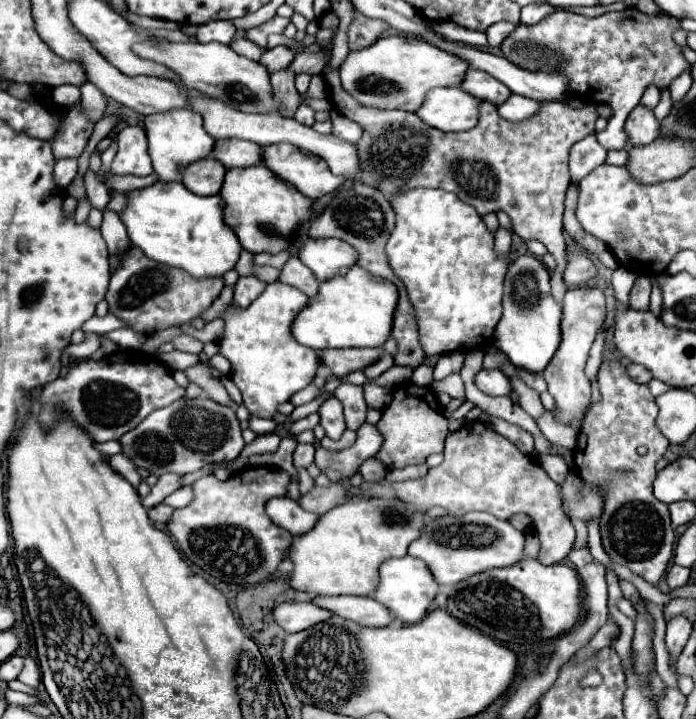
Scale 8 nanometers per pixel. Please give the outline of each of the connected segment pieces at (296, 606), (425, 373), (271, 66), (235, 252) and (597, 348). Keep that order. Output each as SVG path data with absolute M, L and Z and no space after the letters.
M281 603L273 609L273 617L275 623L281 625L287 633L297 633L321 621L327 621L329 617L333 617L333 613L313 603Z
M419 365L411 377L411 381L415 385L421 385L421 387L429 387L431 381L433 381L433 369L429 365Z
M273 47L273 49L267 49L263 55L261 55L261 65L265 65L269 69L269 73L275 73L277 69L285 69L285 65L289 65L293 61L293 53L285 47Z
M155 183L145 189L129 191L127 207L121 213L121 219L127 227L129 239L133 245L145 251L145 255L157 263L173 265L185 269L189 275L203 279L203 277L221 277L223 273L231 271L241 255L241 245L233 229L229 229L223 221L223 201L219 195L201 197L191 193L183 183Z
M605 324L601 326L599 333L589 351L589 357L587 358L585 373L590 382L597 379L598 370L601 364L602 352L604 349L604 343L607 331Z

